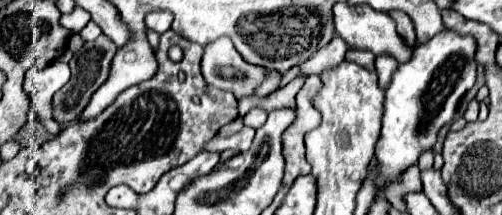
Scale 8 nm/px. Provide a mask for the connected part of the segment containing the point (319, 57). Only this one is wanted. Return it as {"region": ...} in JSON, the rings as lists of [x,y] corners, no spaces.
{"region":[[[335,36],[323,50],[319,50],[315,56],[311,56],[305,64],[301,64],[301,70],[299,74],[319,74],[323,70],[327,70],[329,66],[337,66],[339,62],[345,60],[345,54],[347,54],[347,44]]]}

